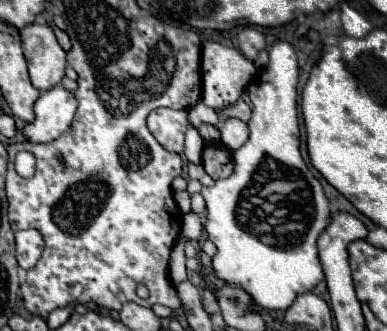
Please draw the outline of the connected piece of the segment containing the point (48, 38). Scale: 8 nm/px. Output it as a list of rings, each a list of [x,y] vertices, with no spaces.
[[[30,24],[20,30],[30,80],[38,90],[50,90],[64,78],[66,52],[58,44],[52,26]]]

